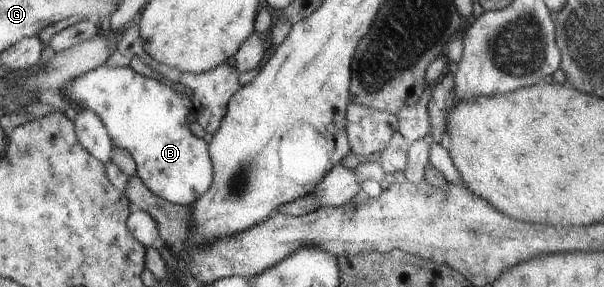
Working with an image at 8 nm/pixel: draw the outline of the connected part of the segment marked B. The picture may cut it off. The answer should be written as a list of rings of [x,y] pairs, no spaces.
[[[103,63],[85,74],[79,75],[62,88],[65,100],[78,109],[91,109],[98,114],[108,130],[111,142],[117,149],[127,149],[136,162],[136,175],[143,179],[153,194],[169,202],[191,206],[207,192],[214,178],[210,150],[205,141],[199,140],[189,130],[189,106],[179,102],[182,94],[157,79],[137,73],[132,67],[110,67]]]

